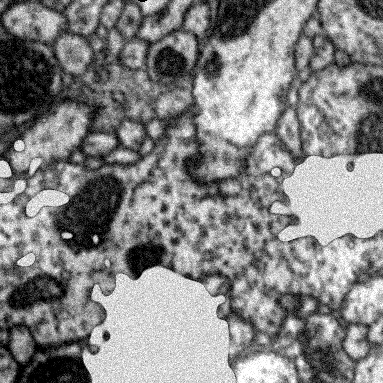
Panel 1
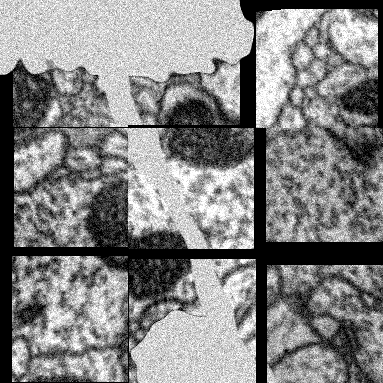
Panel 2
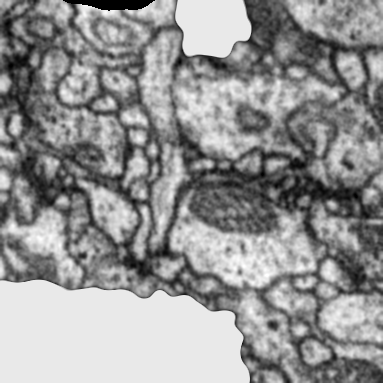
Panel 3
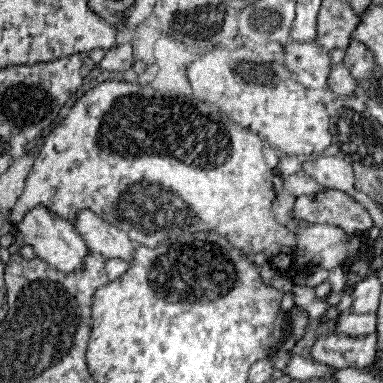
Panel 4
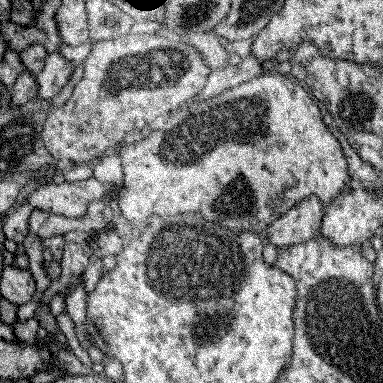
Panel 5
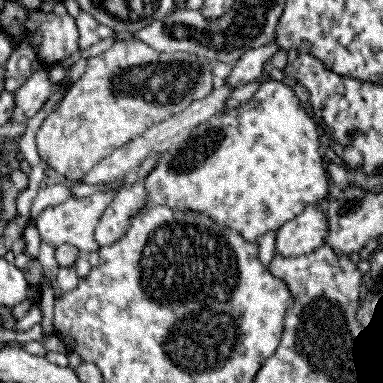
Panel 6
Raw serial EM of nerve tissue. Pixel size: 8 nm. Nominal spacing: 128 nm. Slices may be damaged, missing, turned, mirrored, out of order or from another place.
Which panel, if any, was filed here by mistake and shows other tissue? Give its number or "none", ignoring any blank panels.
3

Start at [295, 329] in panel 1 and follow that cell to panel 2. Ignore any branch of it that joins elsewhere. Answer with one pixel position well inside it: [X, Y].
[326, 326]

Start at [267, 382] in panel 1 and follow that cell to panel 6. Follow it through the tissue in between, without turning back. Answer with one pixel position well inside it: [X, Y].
[180, 315]

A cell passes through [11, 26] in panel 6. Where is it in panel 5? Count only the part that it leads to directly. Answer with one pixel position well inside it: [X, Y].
[72, 19]

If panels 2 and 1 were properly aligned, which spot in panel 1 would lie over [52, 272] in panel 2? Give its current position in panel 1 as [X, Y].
[42, 255]

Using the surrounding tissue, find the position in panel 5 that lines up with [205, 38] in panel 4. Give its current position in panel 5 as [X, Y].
[177, 38]

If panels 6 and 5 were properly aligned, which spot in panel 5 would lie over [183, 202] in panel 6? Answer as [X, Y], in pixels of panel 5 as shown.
[190, 188]

